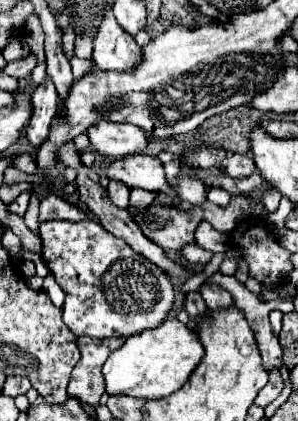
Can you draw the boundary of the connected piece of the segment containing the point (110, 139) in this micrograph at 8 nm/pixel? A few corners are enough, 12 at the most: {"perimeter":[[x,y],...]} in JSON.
{"perimeter":[[98,122],[90,144],[104,156],[142,154],[148,136],[134,124]]}

